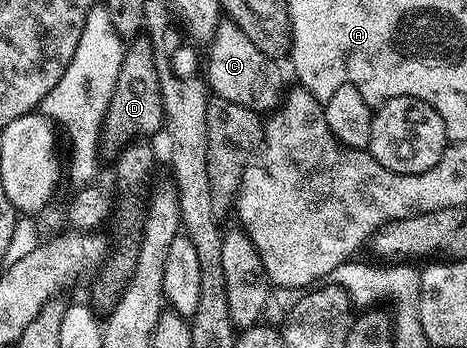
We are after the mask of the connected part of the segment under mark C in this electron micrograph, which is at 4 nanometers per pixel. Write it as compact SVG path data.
M229 18L219 19L218 25L212 29L210 49L206 52L206 73L204 79L209 91L214 96L224 98L228 102L236 102L236 106L248 106L259 114L269 113L276 108L284 95L282 88L282 72L271 57L265 56L258 49L256 42L236 26Z

